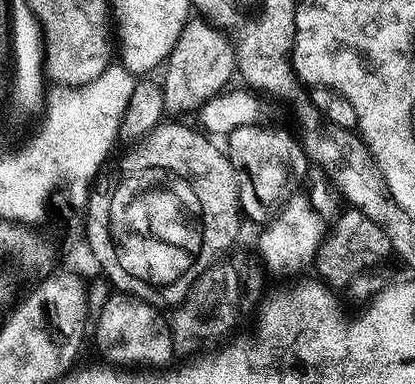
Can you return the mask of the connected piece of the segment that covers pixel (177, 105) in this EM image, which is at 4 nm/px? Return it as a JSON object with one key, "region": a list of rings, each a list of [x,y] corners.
{"region":[[[192,17],[181,29],[180,37],[176,41],[176,47],[171,51],[166,60],[168,72],[162,78],[163,95],[166,113],[182,113],[185,109],[199,108],[204,102],[214,96],[218,96],[230,84],[230,79],[237,72],[237,55],[233,40],[220,27],[214,25],[202,17]]]}

